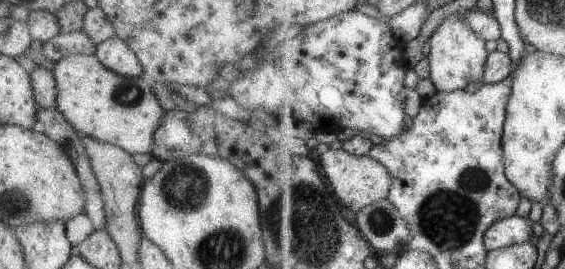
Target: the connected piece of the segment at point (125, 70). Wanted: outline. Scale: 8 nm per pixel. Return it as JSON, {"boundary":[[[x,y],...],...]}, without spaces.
{"boundary":[[[116,36],[95,45],[95,55],[98,62],[114,74],[130,78],[142,74],[142,67],[134,52]]]}

